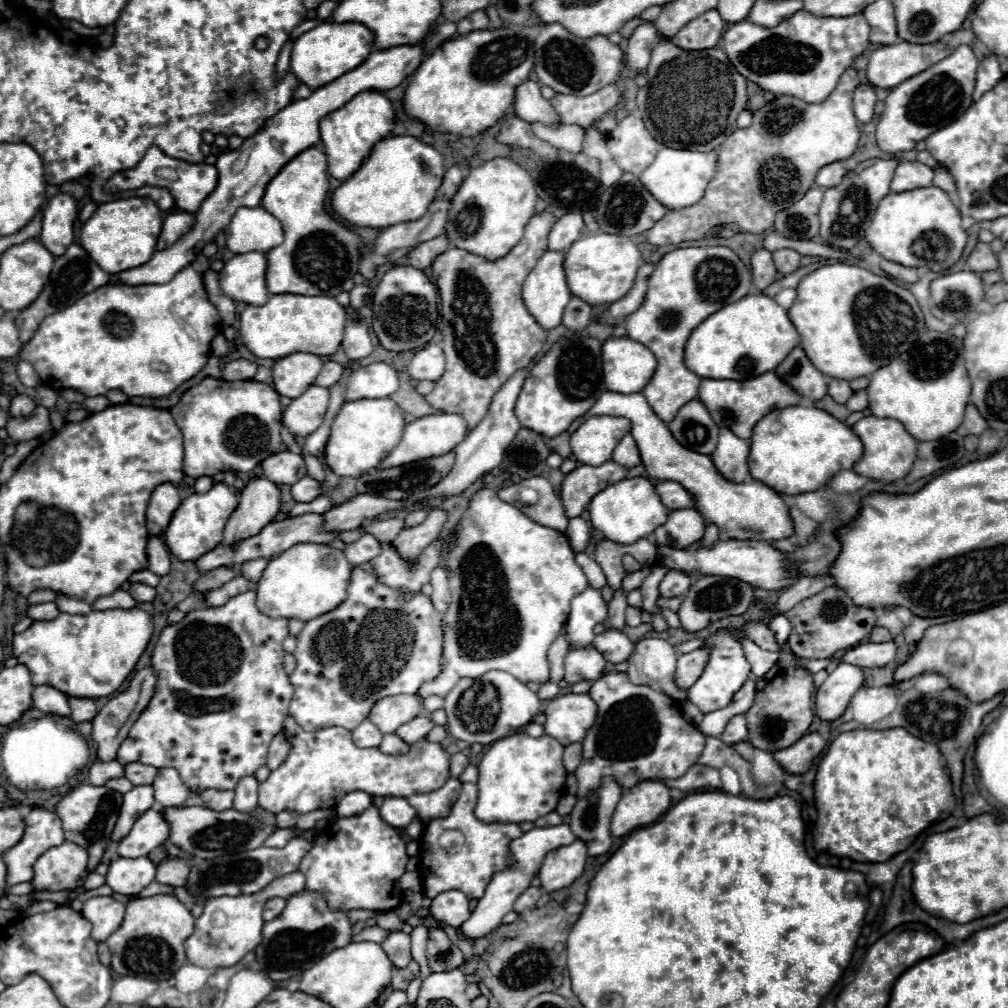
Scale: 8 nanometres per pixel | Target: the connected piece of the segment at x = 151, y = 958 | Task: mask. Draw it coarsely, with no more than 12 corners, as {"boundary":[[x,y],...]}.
{"boundary":[[174,896],[134,898],[106,940],[120,976],[168,980],[194,916]]}

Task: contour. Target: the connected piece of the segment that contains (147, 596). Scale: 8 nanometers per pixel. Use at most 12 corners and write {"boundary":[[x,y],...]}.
{"boundary":[[142,582],[130,584],[136,602],[152,602],[156,590]]}

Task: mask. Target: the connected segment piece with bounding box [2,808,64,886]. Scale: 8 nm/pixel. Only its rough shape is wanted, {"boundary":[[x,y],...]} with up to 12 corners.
{"boundary":[[32,808],[2,858],[6,884],[30,882],[34,862],[64,842],[54,810]]}

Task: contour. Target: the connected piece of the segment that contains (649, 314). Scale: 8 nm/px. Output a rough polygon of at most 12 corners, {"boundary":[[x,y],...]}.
{"boundary":[[726,246],[662,256],[628,338],[658,360],[642,390],[668,424],[698,396],[690,332],[744,298],[752,274]]}

